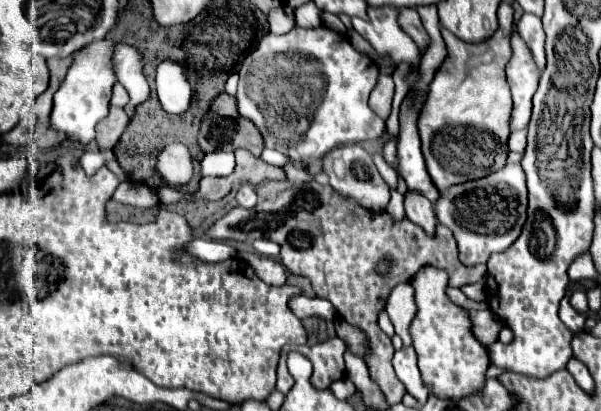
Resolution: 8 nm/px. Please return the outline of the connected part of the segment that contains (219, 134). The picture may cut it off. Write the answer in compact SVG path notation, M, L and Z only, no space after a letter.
M221 93L215 97L211 109L203 117L199 145L203 153L211 153L217 149L235 151L243 147L259 157L265 143L255 123L239 115L235 97Z

